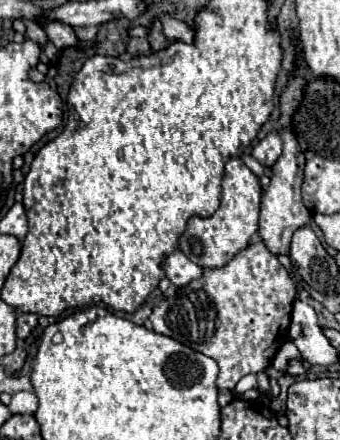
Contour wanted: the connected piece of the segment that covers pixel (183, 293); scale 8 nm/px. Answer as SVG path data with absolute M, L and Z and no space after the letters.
M263 242L249 244L245 250L241 250L227 266L223 268L205 268L203 276L199 280L193 280L185 288L175 288L169 292L159 306L155 306L153 314L149 316L153 330L157 334L165 334L185 346L191 346L193 350L213 358L219 364L219 376L217 376L217 388L219 390L233 390L235 384L247 376L263 372L271 366L273 356L277 350L289 340L289 324L291 324L291 308L295 300L295 286L287 274L287 270L281 266L277 256L269 254Z

